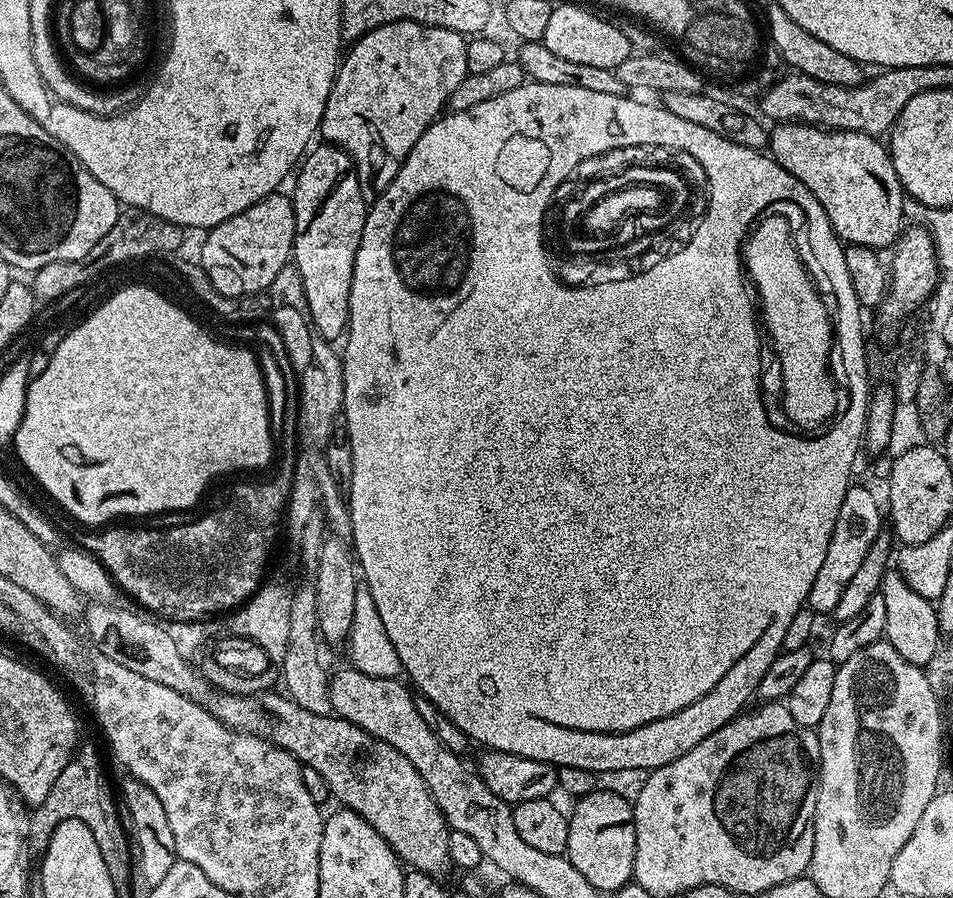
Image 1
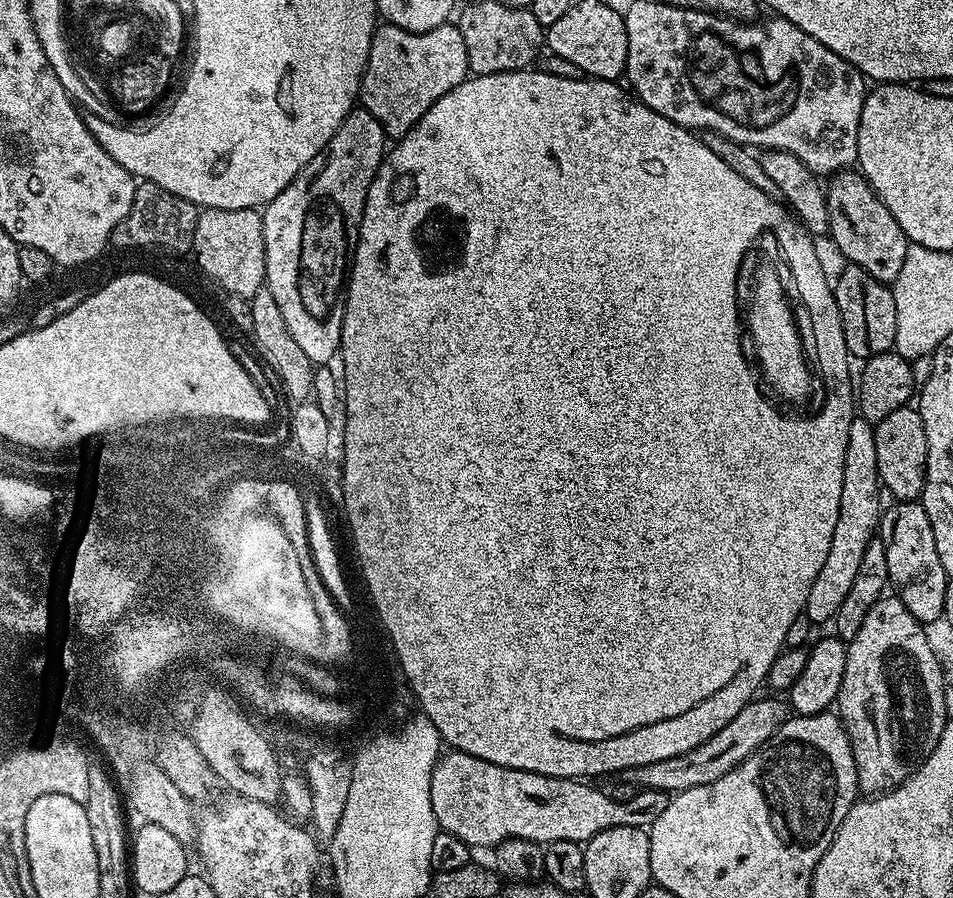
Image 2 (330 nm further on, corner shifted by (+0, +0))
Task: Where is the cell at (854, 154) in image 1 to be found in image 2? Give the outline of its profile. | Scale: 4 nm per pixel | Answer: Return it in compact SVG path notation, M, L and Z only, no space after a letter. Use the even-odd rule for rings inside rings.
M856 170L837 172L827 181L828 209L830 222L828 236L836 243L836 248L849 264L856 264L866 274L884 284L891 285L902 271L902 262L906 258L906 250L910 243L904 235L902 226L894 222L894 214L886 210L886 206L876 196L875 190Z

